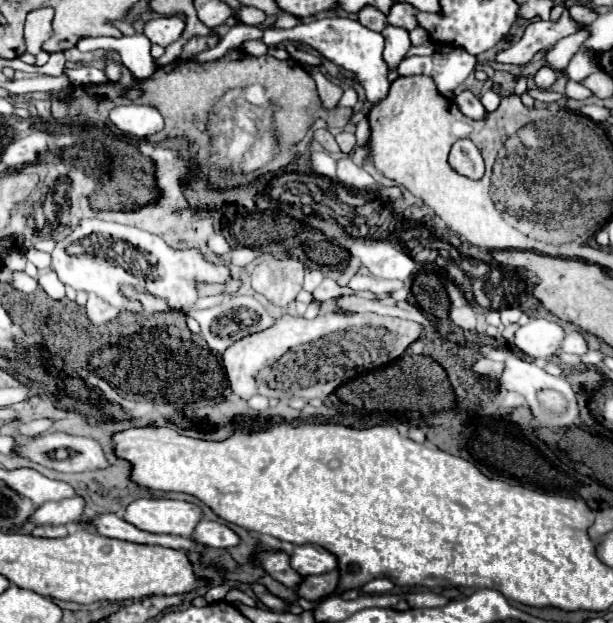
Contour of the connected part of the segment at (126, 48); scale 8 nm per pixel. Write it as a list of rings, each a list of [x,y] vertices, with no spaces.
[[[136,33],[128,37],[84,37],[78,41],[80,51],[94,51],[94,49],[104,49],[104,51],[114,51],[120,55],[122,63],[132,71],[136,79],[148,79],[155,69],[153,57],[150,53],[151,42],[146,35]]]

